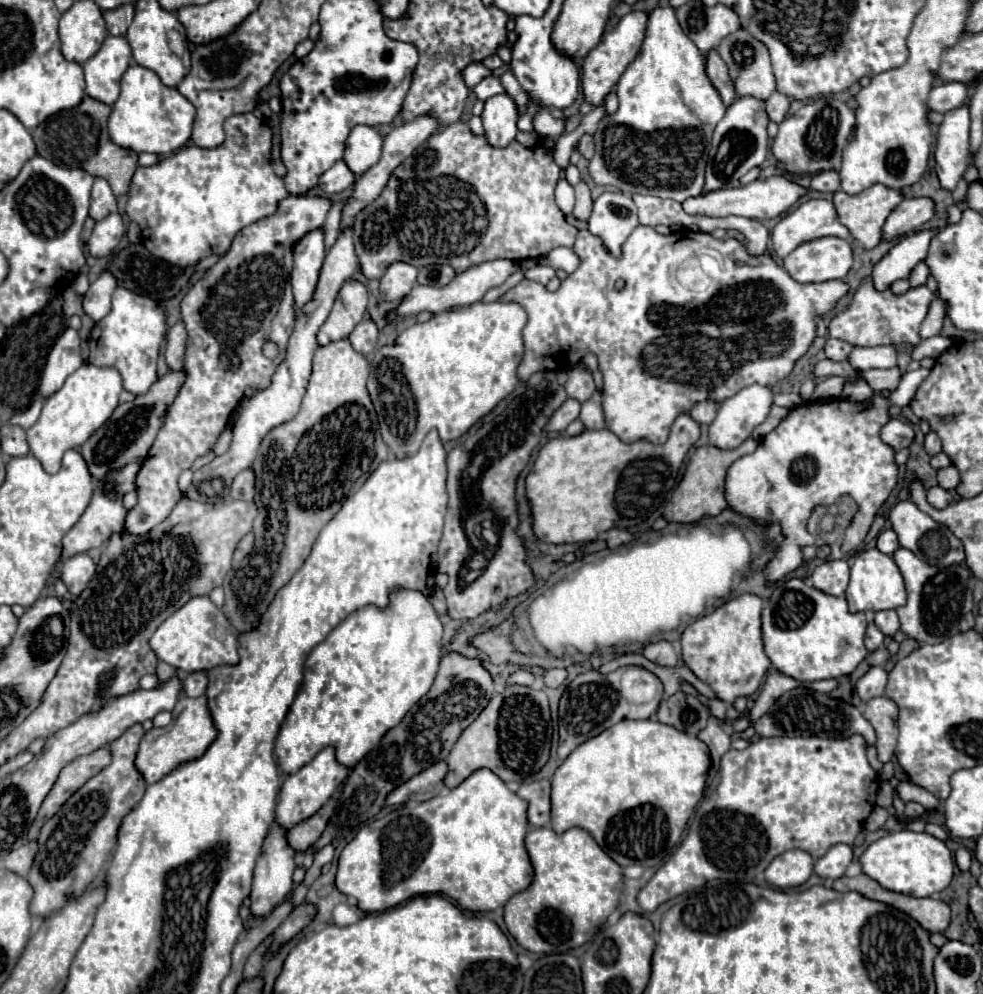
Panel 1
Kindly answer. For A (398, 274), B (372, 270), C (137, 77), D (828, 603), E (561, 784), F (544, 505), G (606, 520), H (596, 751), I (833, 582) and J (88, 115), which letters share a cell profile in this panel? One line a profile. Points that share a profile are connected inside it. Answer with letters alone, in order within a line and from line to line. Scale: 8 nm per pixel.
A
B
C
D
E H
F G
I
J

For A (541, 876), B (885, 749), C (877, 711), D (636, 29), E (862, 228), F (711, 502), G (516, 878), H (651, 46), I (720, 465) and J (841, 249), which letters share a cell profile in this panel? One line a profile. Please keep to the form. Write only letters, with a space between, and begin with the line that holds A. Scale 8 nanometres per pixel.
A
B C
D
E
F I
G
H
J

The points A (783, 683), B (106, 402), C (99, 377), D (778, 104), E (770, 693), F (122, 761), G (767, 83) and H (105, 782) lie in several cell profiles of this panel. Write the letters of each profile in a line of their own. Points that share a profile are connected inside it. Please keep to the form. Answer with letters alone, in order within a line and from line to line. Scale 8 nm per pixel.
A E
B C
D
F H
G

